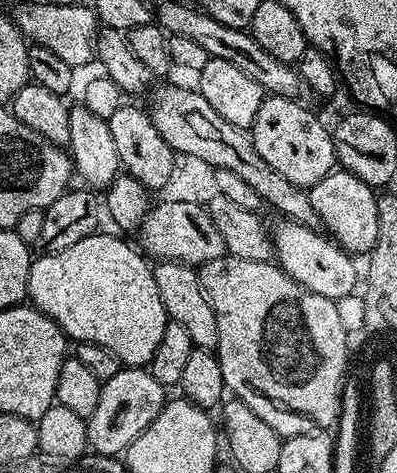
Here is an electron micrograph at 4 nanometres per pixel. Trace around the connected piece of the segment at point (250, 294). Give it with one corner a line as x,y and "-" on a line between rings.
225,256
210,260
199,267
198,273
200,287
218,320
218,344
214,353
220,359
225,387
254,408
284,438
314,430
331,431
341,415
341,395
349,373
347,332
342,328
335,301
310,292
272,262

